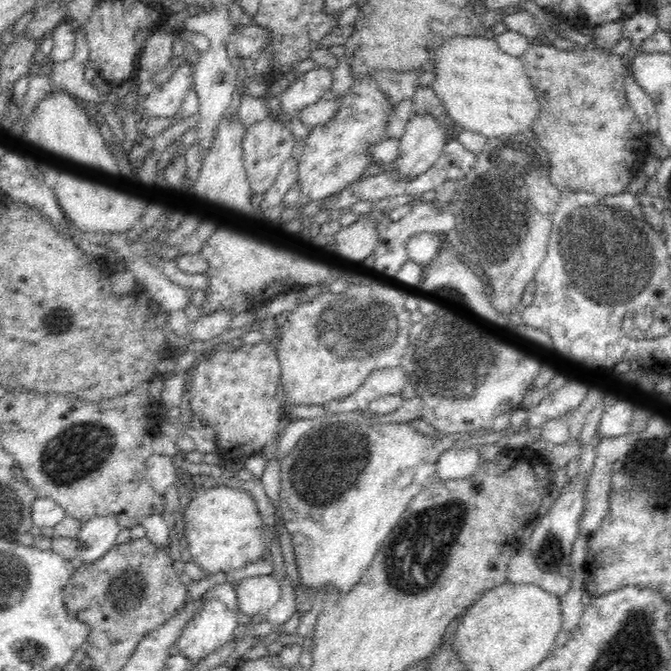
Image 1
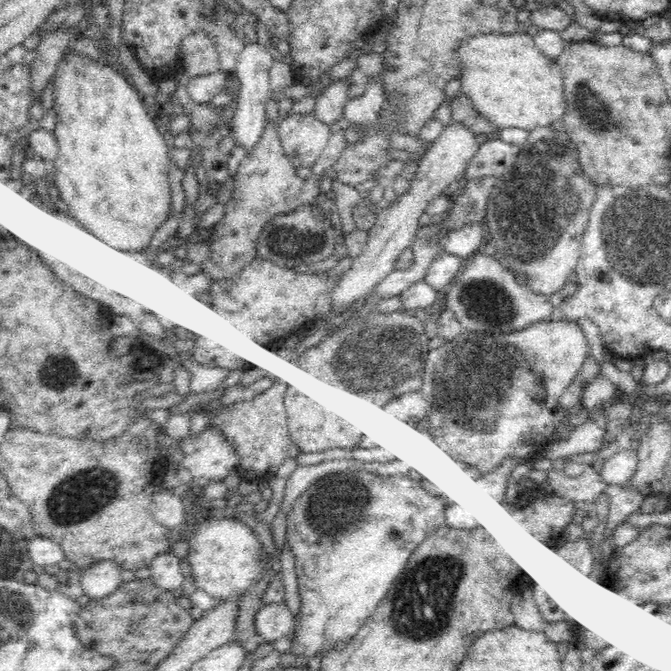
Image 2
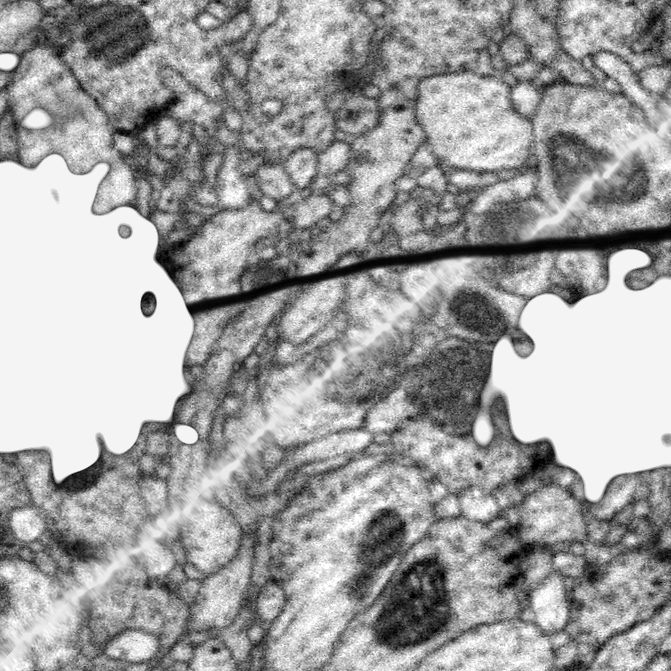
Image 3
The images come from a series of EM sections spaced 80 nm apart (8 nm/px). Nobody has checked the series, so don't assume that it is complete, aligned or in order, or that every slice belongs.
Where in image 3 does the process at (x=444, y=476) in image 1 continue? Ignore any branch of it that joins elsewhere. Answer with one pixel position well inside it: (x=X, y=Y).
(x=478, y=503)

